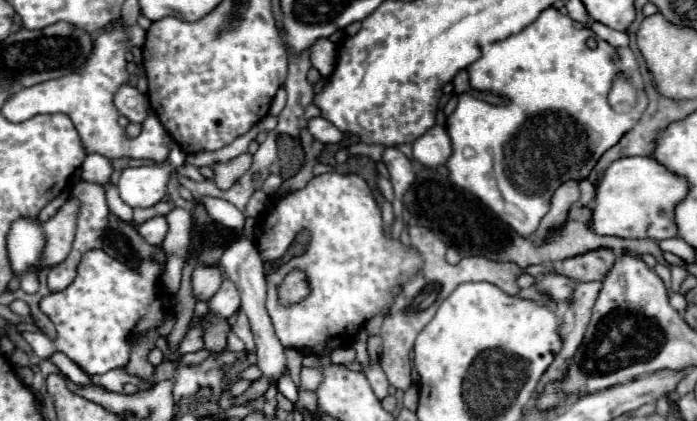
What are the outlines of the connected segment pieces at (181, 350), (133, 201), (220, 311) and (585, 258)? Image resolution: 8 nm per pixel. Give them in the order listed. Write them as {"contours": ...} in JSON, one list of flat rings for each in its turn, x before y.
{"contours":[[[196,321,194,327,188,329,186,339,184,339,184,341,180,343,180,347,178,347,178,359,180,359,184,353,188,353,188,351,198,351,198,349,204,347,204,341,202,341,202,325,200,325,200,323,202,323,202,321]],[[164,165,126,167,118,179,118,193,130,207,152,207,166,195,170,171]],[[224,279,218,293,208,301,208,309,218,319,230,319,238,309,238,289,230,279]],[[596,249,584,255,576,255,562,261,564,277,570,277,574,283,584,281,602,281,616,261,616,253,610,249]]]}

